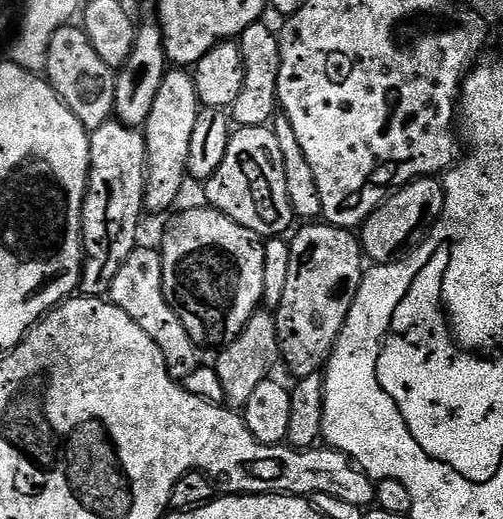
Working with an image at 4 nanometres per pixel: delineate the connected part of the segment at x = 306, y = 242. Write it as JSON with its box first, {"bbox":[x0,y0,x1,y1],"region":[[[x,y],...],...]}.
{"bbox":[275,220,363,380],"region":[[[324,220],[305,224],[297,235],[292,235],[289,242],[291,252],[291,268],[287,271],[287,292],[283,292],[283,300],[275,308],[277,331],[279,332],[279,358],[297,380],[309,380],[316,372],[324,371],[329,358],[333,355],[333,345],[341,334],[343,324],[347,320],[347,312],[351,312],[351,304],[355,304],[355,296],[359,292],[359,284],[363,277],[363,251],[358,235],[352,230],[344,230],[331,226]]]}

